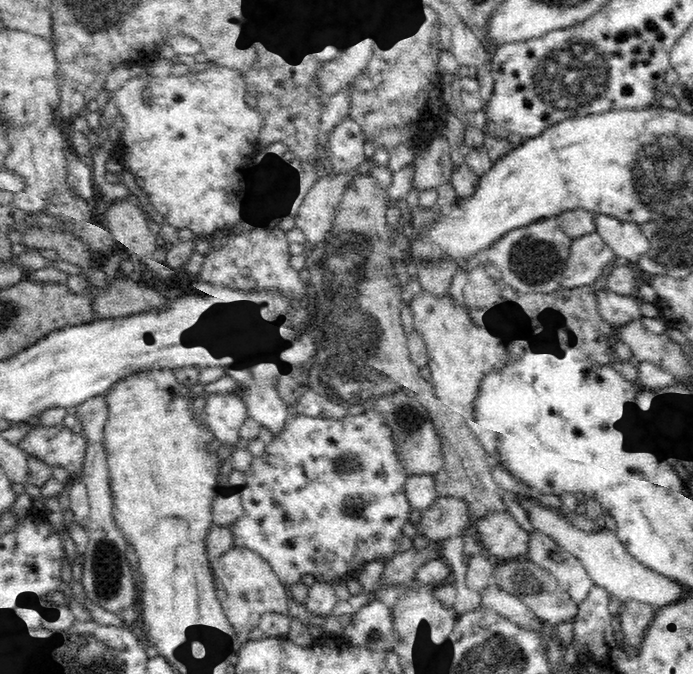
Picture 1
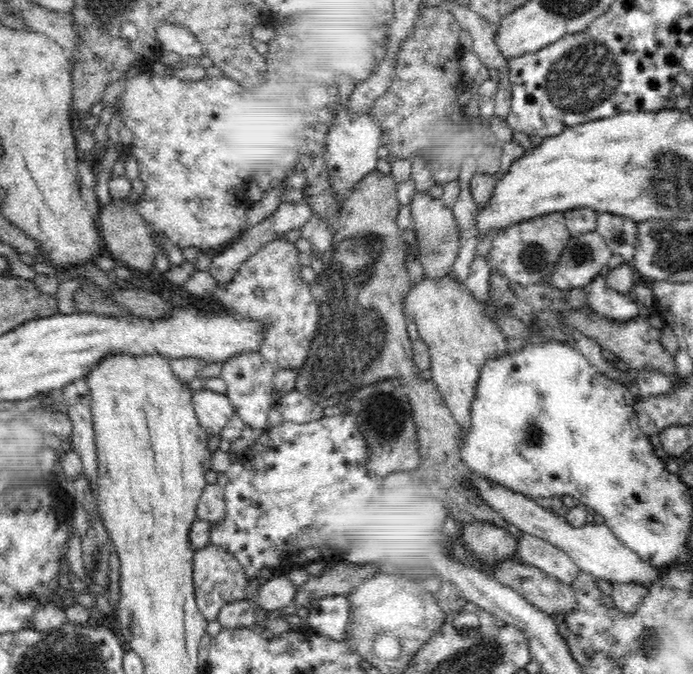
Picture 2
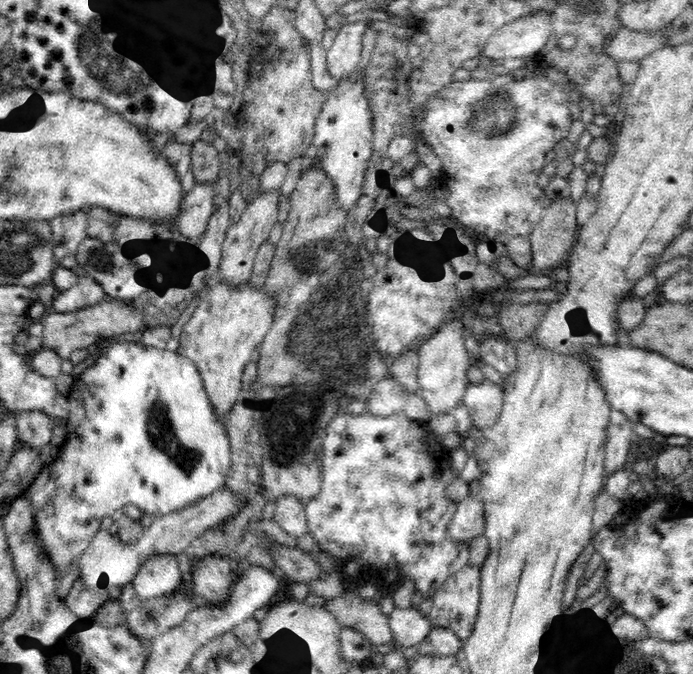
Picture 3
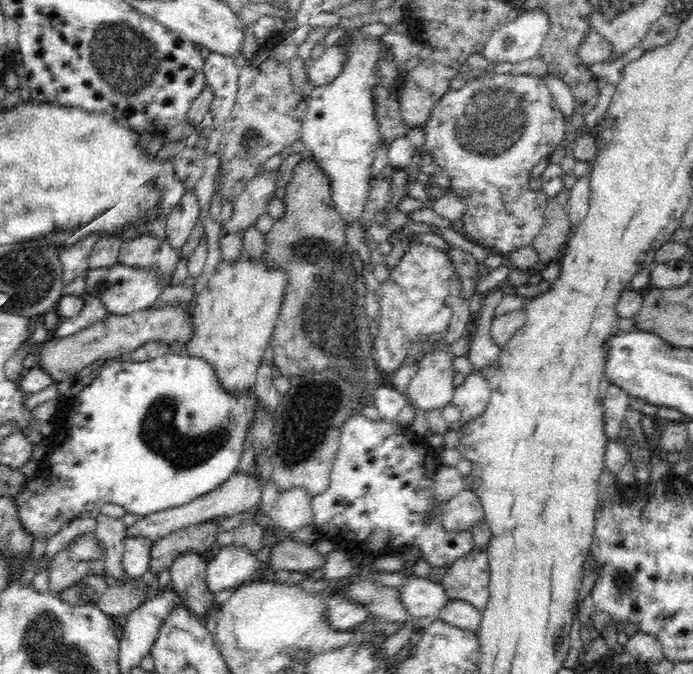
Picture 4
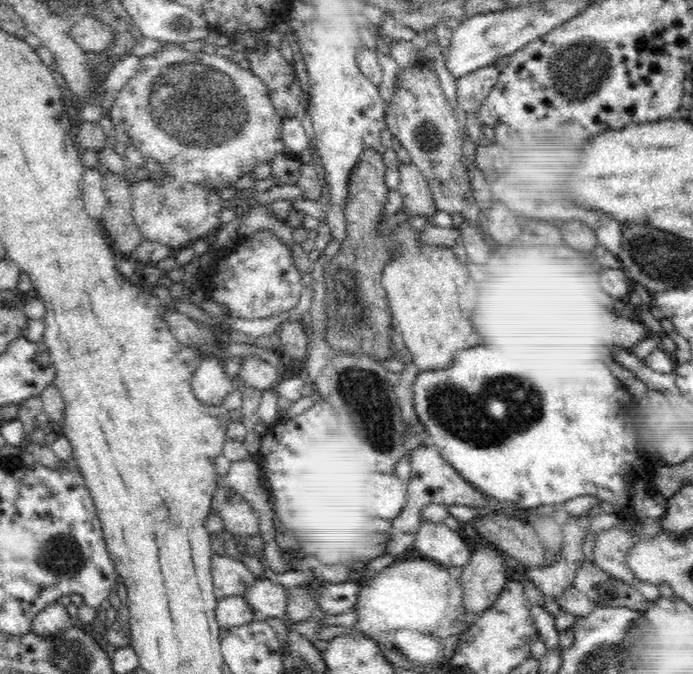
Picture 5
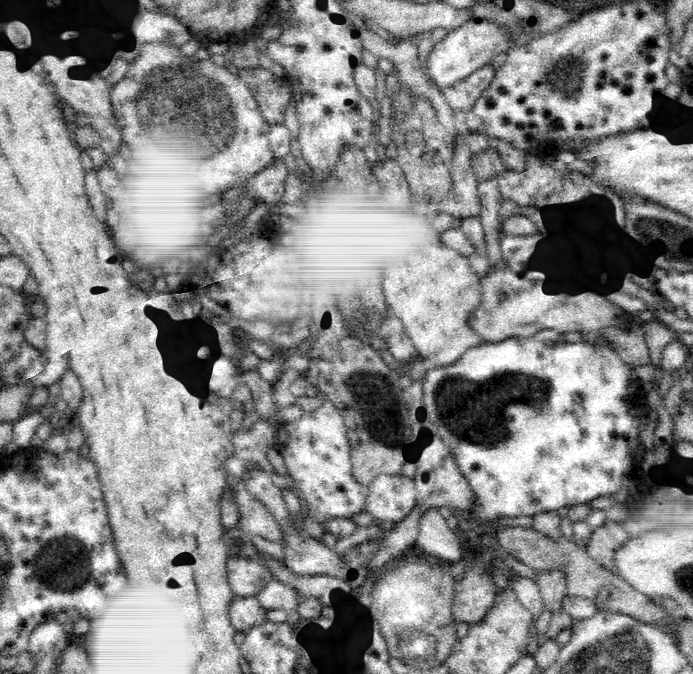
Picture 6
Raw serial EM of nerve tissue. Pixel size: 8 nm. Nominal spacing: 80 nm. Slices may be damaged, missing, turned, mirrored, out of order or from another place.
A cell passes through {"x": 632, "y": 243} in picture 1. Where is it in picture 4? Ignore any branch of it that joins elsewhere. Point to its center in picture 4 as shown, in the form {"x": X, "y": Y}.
{"x": 74, "y": 259}

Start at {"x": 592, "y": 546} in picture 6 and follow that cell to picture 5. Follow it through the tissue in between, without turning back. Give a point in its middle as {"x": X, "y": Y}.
{"x": 609, "y": 553}

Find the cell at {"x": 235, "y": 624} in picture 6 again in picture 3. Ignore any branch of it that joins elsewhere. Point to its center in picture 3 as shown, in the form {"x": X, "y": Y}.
{"x": 438, "y": 642}

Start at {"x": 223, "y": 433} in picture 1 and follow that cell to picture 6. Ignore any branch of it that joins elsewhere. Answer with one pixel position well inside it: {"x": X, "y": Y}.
{"x": 222, "y": 375}

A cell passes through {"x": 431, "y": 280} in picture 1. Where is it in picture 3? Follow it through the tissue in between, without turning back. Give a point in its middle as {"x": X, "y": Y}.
{"x": 240, "y": 244}

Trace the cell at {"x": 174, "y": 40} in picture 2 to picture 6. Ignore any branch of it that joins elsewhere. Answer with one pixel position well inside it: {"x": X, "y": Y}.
{"x": 148, "y": 26}

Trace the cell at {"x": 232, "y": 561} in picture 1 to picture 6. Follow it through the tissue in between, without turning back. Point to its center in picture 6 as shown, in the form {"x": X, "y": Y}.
{"x": 248, "y": 578}

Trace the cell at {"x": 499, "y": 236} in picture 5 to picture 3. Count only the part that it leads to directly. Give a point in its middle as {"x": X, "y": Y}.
{"x": 195, "y": 210}

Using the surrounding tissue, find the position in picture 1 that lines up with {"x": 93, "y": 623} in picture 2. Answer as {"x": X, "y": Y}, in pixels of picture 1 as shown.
{"x": 106, "y": 628}

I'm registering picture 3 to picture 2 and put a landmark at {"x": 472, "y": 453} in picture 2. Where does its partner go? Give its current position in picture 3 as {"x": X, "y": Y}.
{"x": 209, "y": 465}

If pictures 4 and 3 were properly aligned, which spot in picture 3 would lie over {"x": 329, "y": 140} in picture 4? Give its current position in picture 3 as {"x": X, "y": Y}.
{"x": 336, "y": 138}

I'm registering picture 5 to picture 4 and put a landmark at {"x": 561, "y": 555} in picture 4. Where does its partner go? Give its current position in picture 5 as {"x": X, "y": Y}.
{"x": 131, "y": 538}

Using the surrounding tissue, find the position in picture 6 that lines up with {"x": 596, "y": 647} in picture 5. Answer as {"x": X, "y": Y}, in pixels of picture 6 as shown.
{"x": 592, "y": 650}

